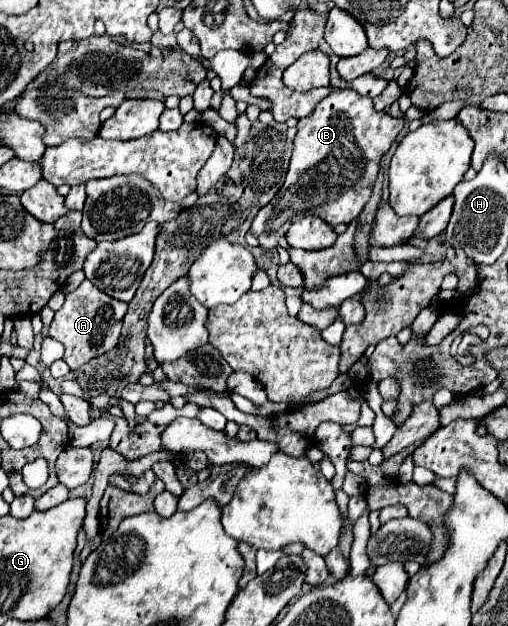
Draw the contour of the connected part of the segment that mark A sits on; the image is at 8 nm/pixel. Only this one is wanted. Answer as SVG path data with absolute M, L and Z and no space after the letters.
M85 279L75 291L67 293L63 307L55 313L55 319L49 325L49 335L65 345L63 359L71 369L77 369L89 359L117 345L121 333L121 321L125 313L127 313L127 303L101 293L89 279Z

